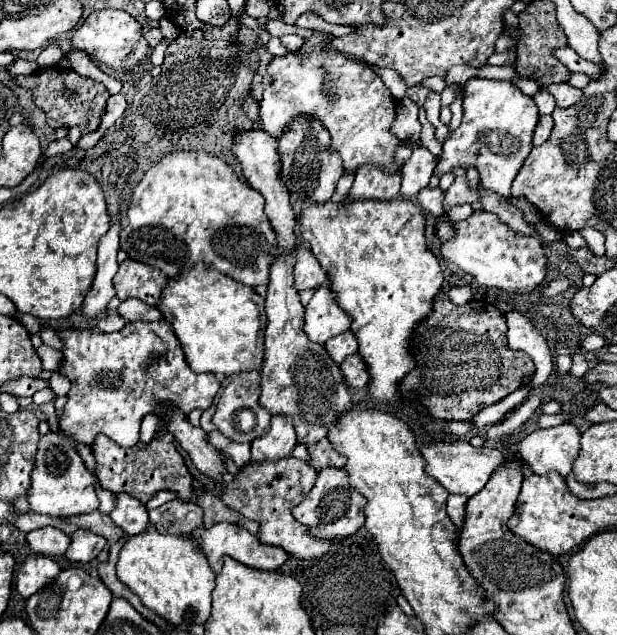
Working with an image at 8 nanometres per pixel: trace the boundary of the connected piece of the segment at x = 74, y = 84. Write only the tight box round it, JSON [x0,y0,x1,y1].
[16,67,110,135]

